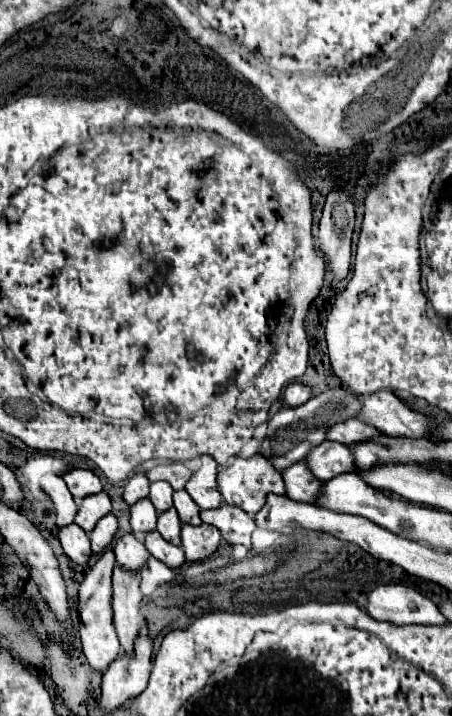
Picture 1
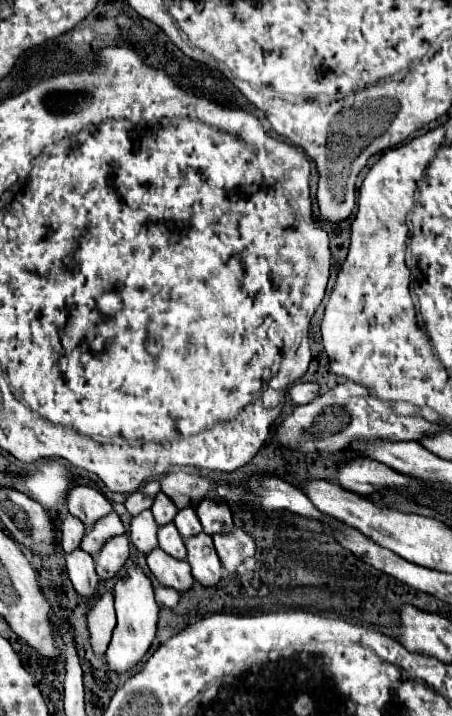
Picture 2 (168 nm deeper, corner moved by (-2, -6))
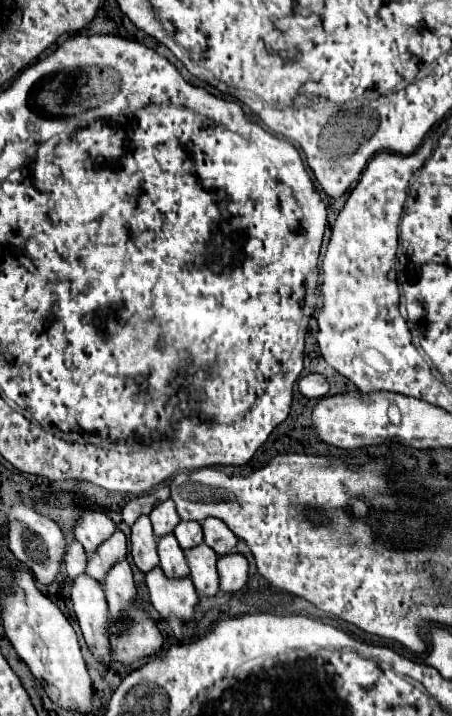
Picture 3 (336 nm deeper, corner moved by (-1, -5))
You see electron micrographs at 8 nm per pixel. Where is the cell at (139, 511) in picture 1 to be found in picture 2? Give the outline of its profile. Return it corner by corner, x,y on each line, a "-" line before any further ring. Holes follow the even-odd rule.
144,510
136,518
132,518
130,540
138,552
150,554
154,548
158,548
156,530
158,530
158,524
154,522
154,516
150,510

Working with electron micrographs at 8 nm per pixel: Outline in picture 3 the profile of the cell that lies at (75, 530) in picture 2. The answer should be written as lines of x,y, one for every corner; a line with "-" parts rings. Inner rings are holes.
77,539
71,541
67,553
65,553
65,567
71,579
75,579
77,575
81,575
85,571
85,561
87,561
87,553
81,547
81,543
77,543

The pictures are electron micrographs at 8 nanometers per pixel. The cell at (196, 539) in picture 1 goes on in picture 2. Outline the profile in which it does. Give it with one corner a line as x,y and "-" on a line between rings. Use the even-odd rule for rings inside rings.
204,532
184,540
188,550
188,564
192,566
192,576
202,586
216,586
222,578
222,564
216,556
216,548
210,536

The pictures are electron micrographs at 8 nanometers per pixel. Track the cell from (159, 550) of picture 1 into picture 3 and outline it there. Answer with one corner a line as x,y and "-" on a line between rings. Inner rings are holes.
157,565
147,573
145,583
149,587
151,603
163,619
169,619
171,615
183,621
191,619
197,603
197,589
189,577
167,577

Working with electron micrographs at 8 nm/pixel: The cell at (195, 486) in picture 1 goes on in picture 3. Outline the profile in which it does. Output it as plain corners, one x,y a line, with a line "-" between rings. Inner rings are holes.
207,517
203,523
203,535
205,535
205,543
217,553
217,555
225,555
231,553
237,545
237,537
233,535
233,531
217,517

